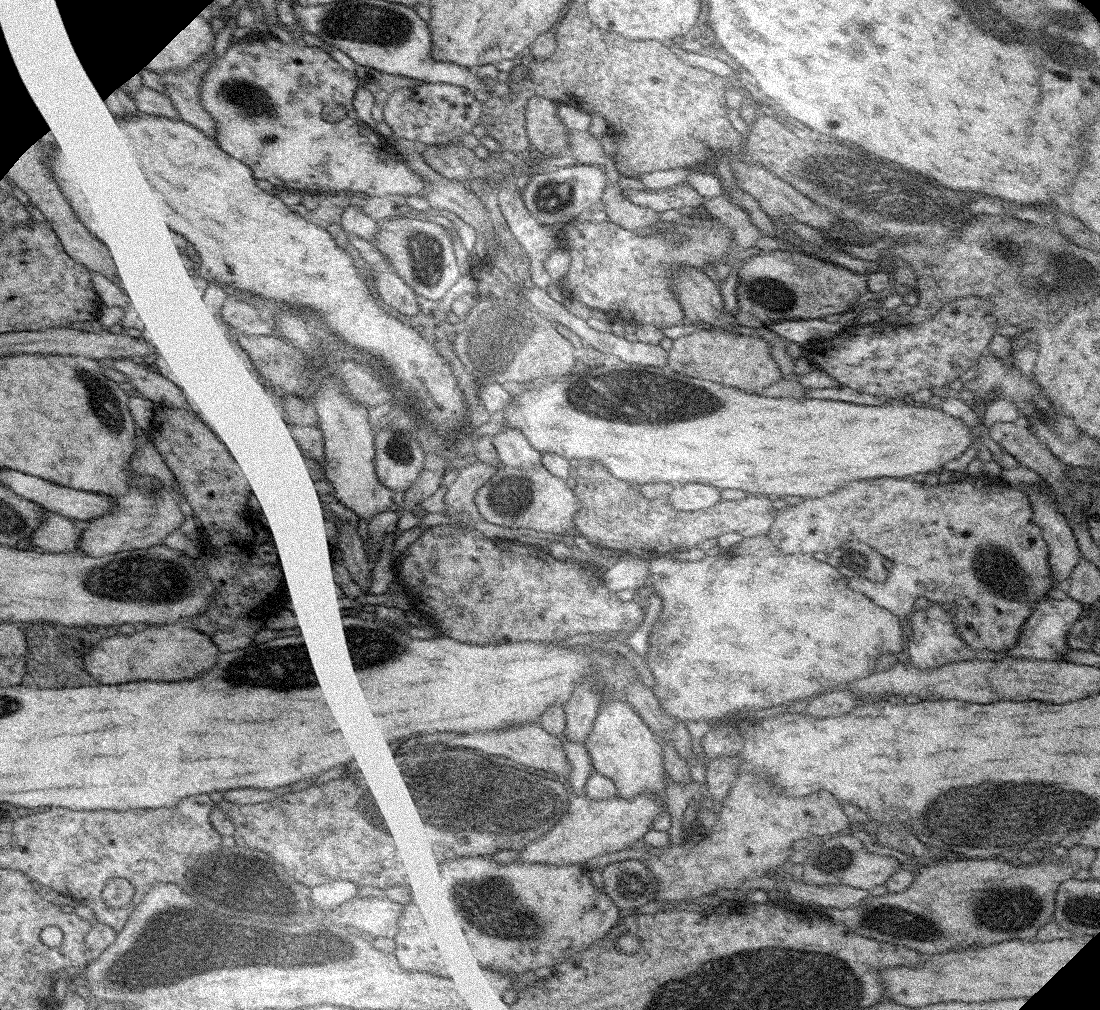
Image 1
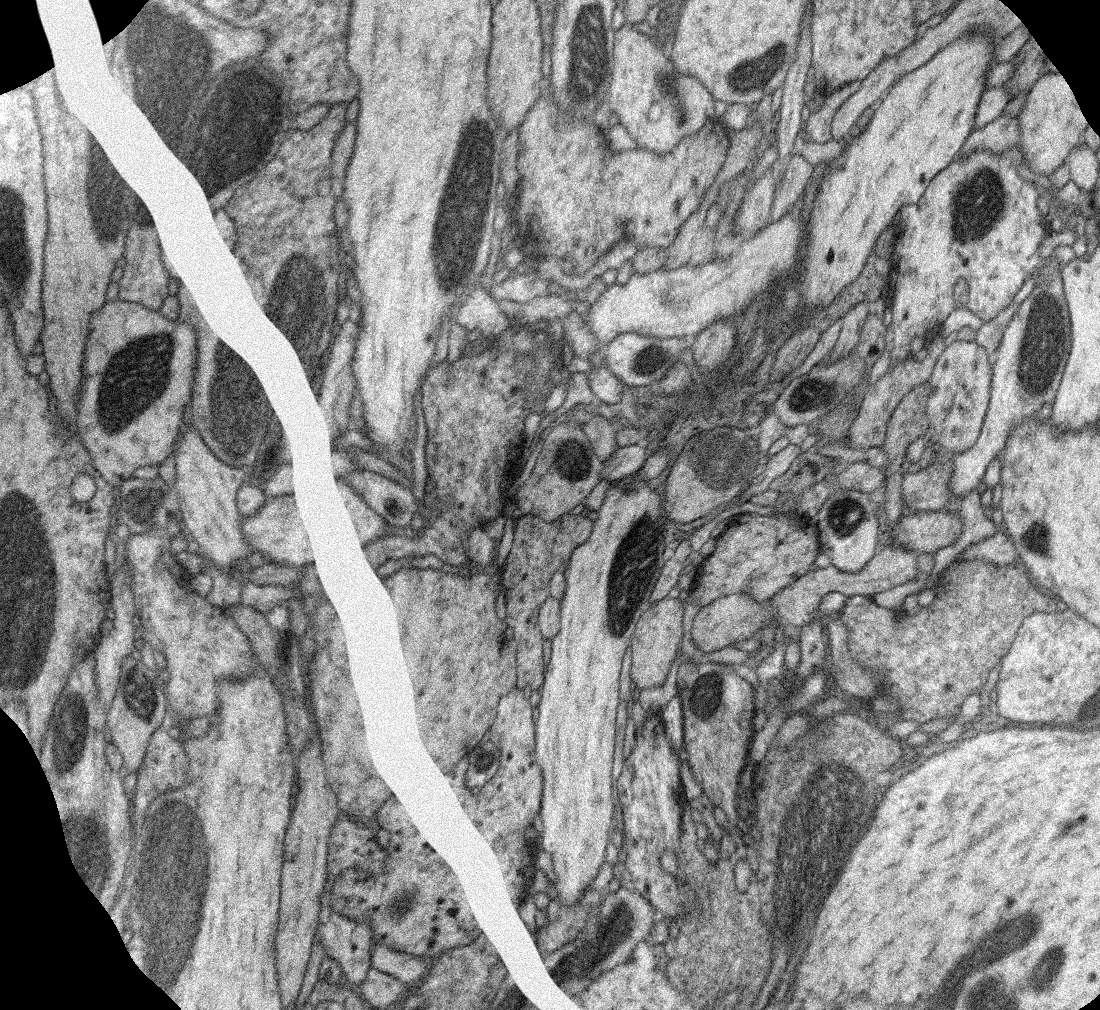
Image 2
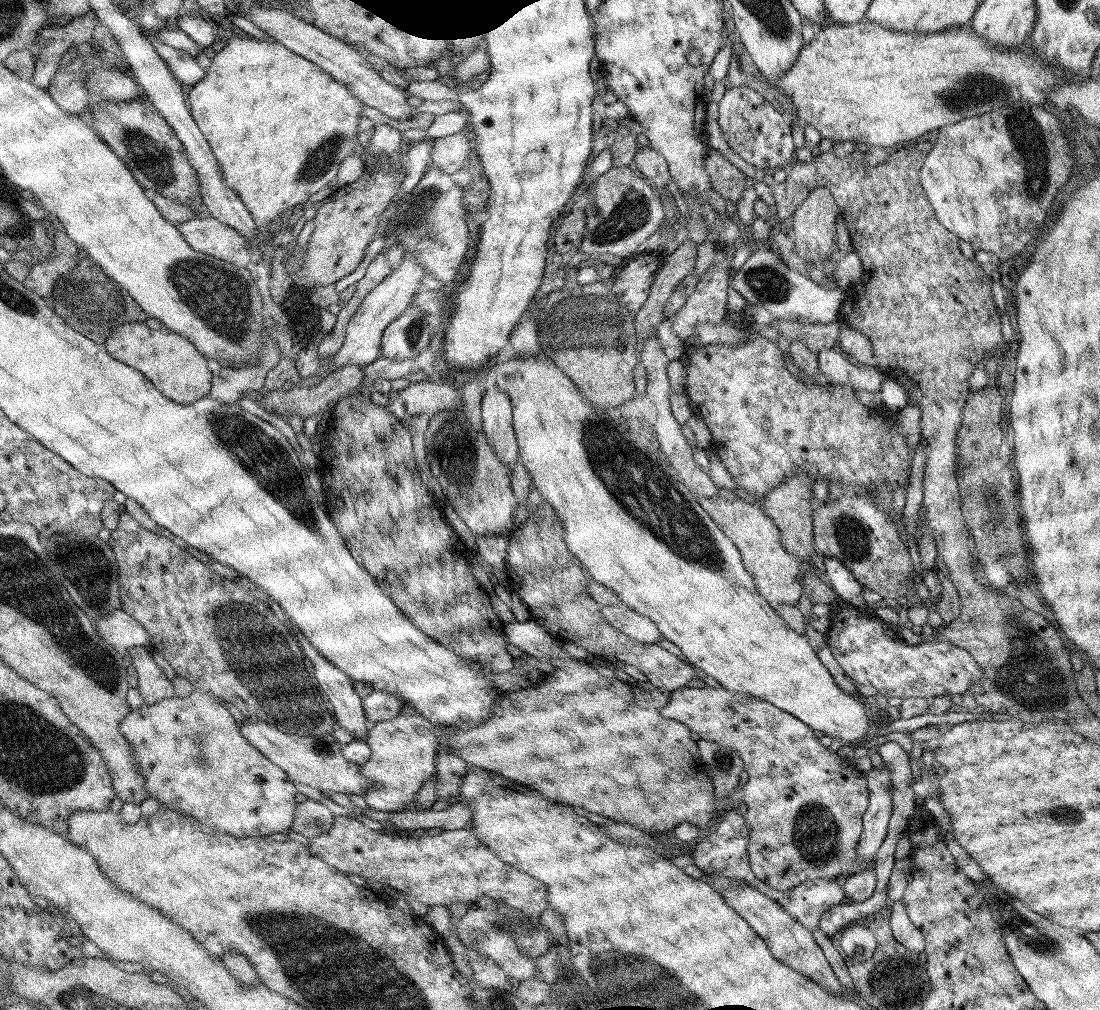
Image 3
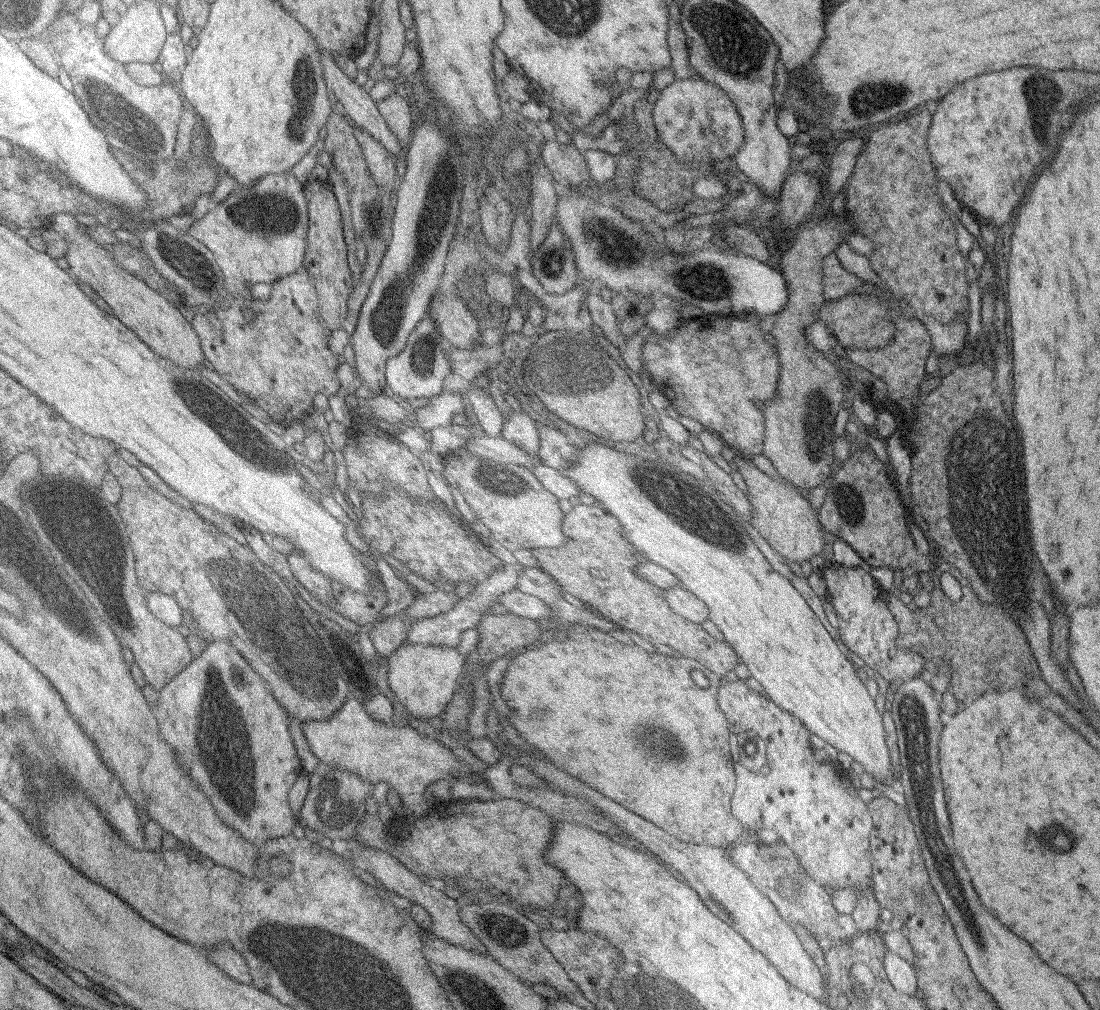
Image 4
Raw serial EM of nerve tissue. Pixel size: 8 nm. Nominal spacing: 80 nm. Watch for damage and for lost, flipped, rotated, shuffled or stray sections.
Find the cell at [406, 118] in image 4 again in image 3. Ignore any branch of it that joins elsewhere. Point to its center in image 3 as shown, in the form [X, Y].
[450, 153]

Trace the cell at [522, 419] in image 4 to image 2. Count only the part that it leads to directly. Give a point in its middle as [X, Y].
[624, 462]

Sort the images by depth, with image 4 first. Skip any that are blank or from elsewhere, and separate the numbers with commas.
4, 2, 1, 3

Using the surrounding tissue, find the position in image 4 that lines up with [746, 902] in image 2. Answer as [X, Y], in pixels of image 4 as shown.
[967, 598]

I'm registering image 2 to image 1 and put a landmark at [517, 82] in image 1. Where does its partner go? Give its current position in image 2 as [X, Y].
[974, 512]

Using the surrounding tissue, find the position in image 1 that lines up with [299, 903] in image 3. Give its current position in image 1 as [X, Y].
[687, 963]

